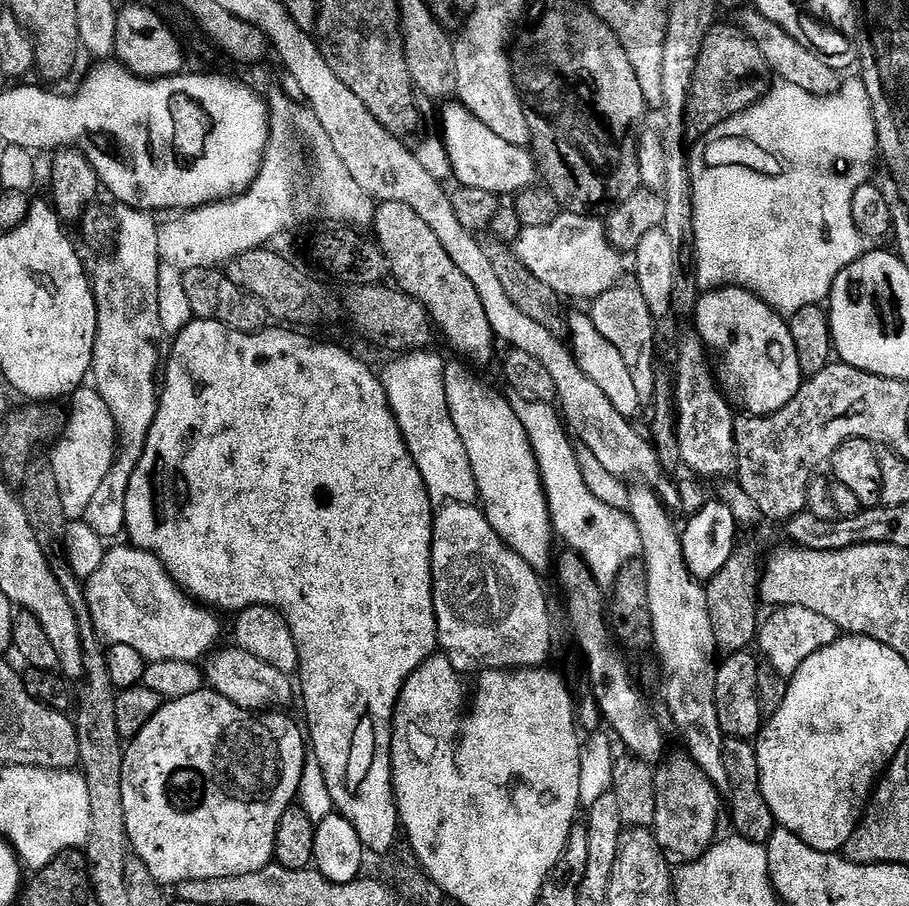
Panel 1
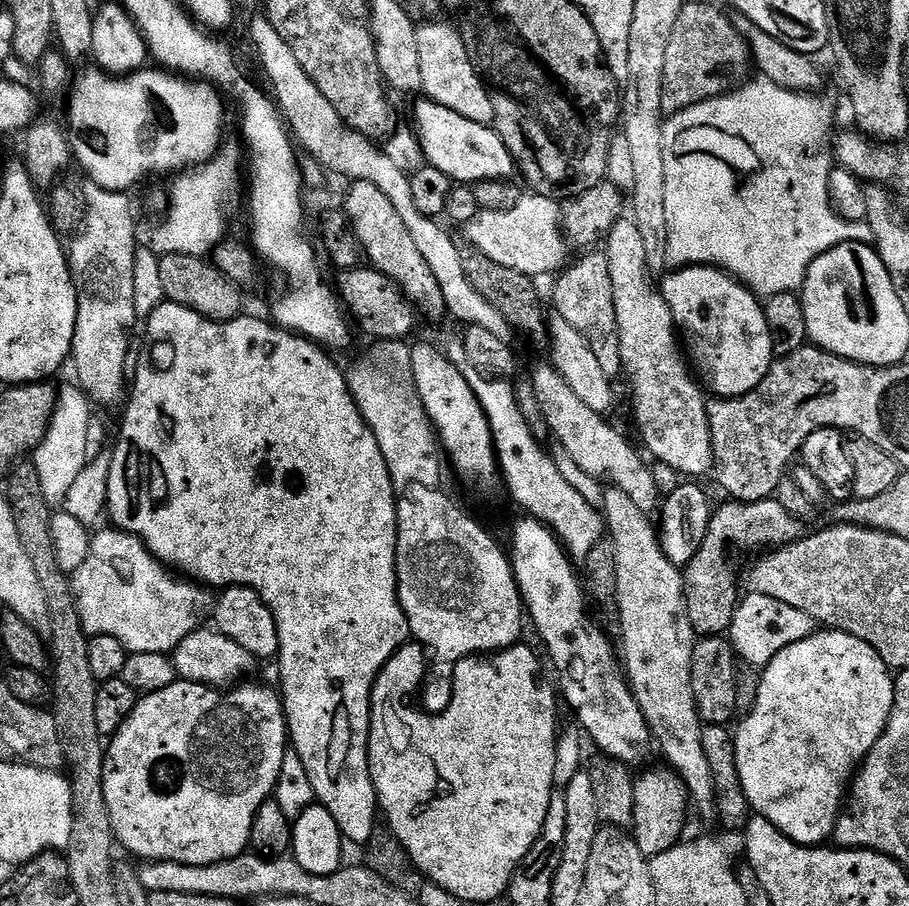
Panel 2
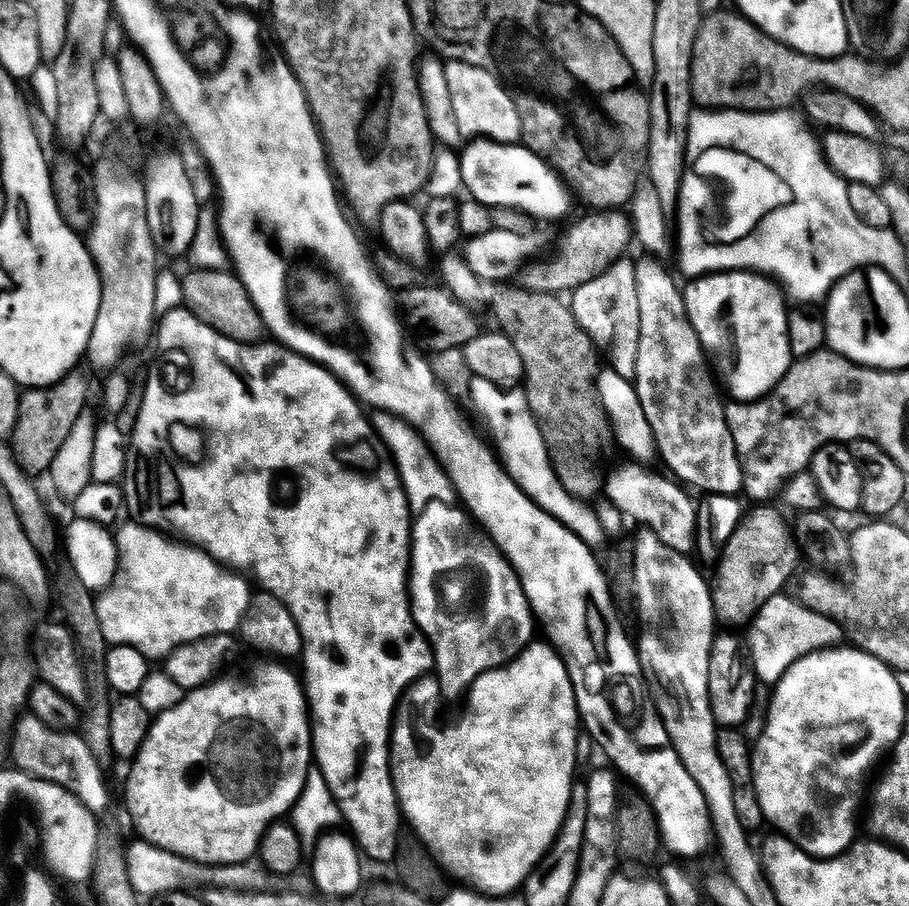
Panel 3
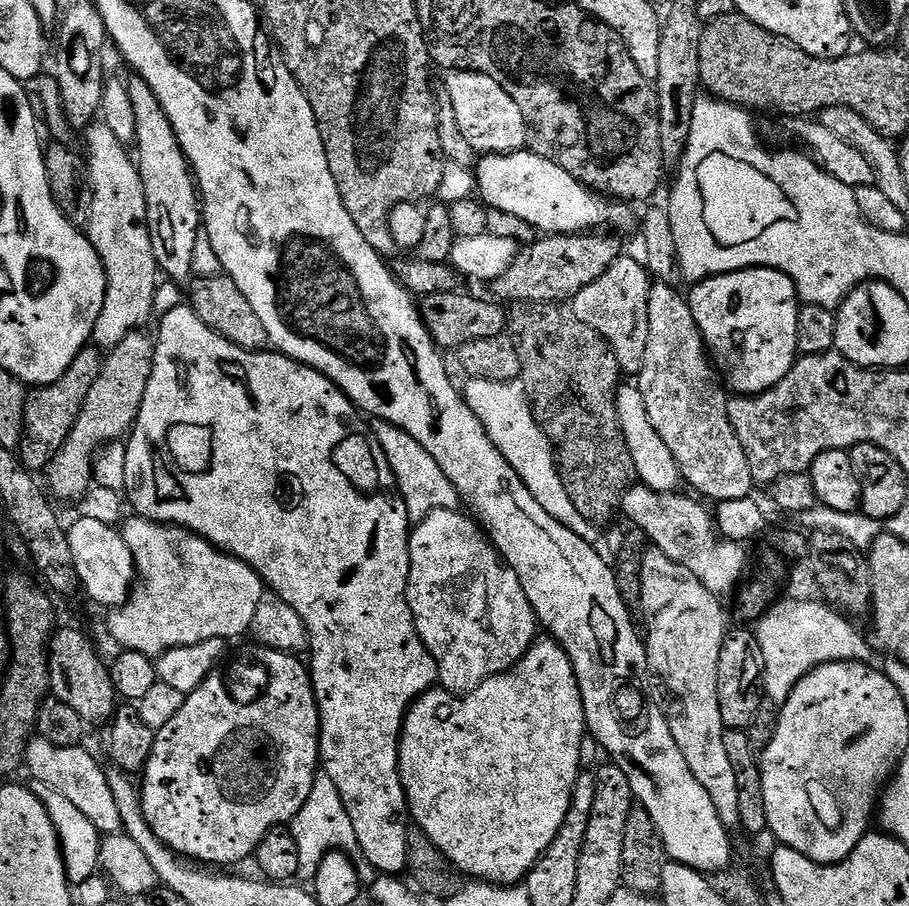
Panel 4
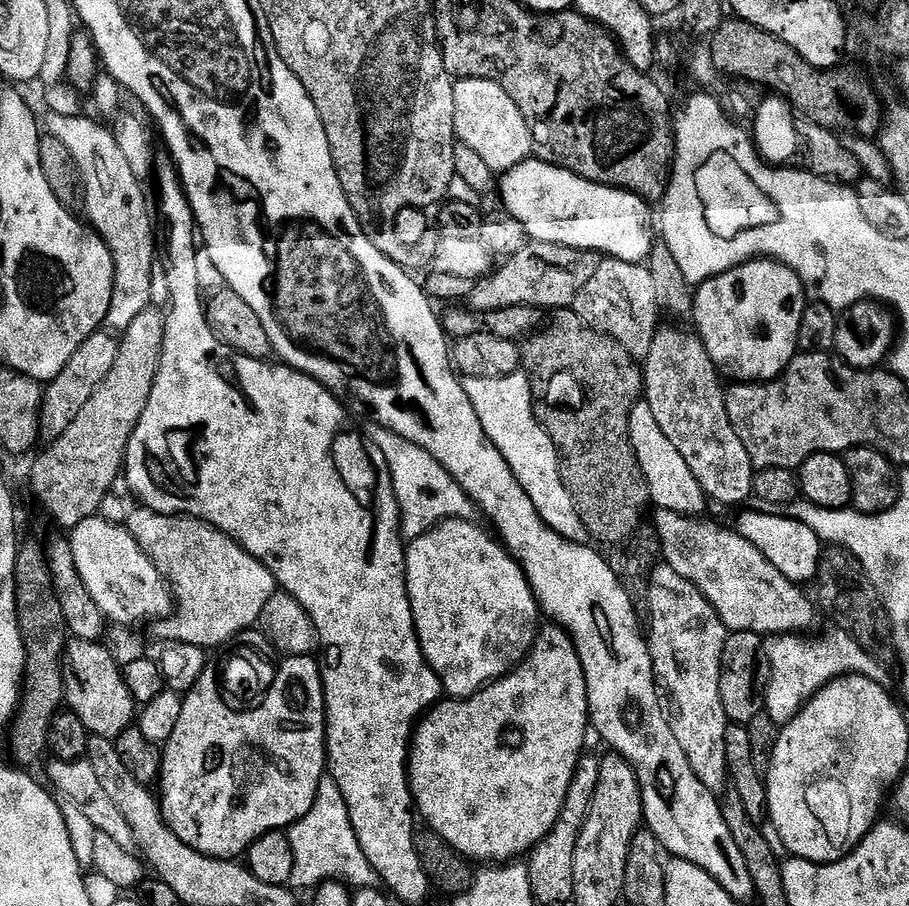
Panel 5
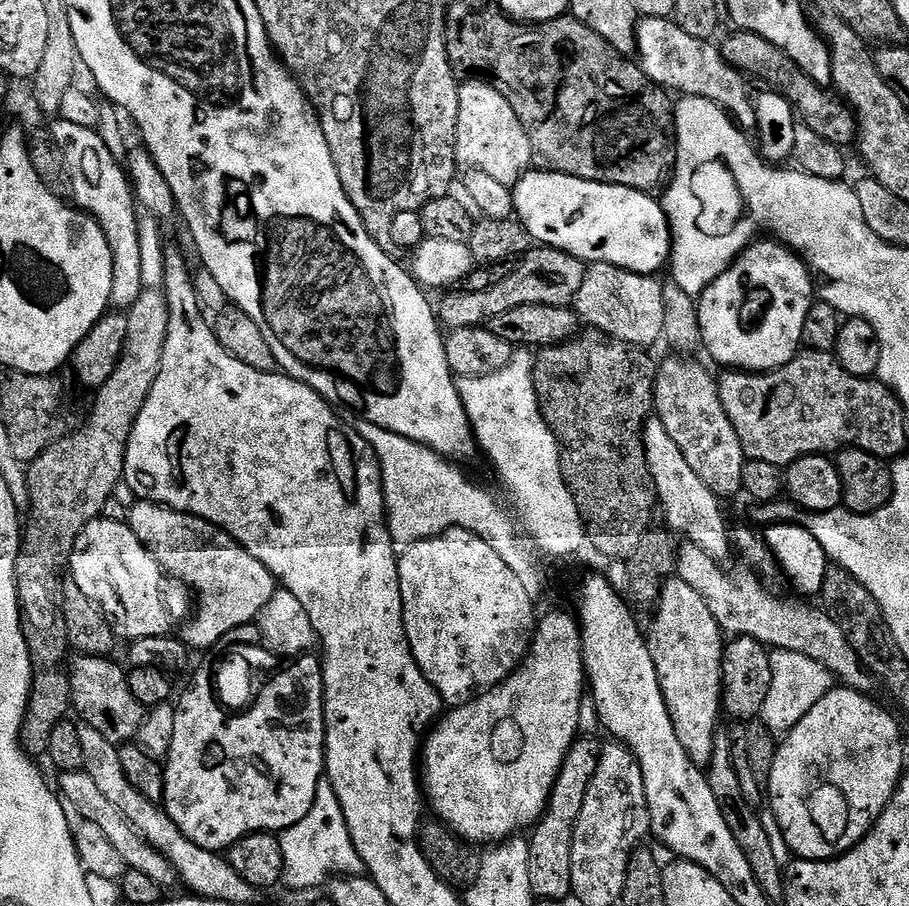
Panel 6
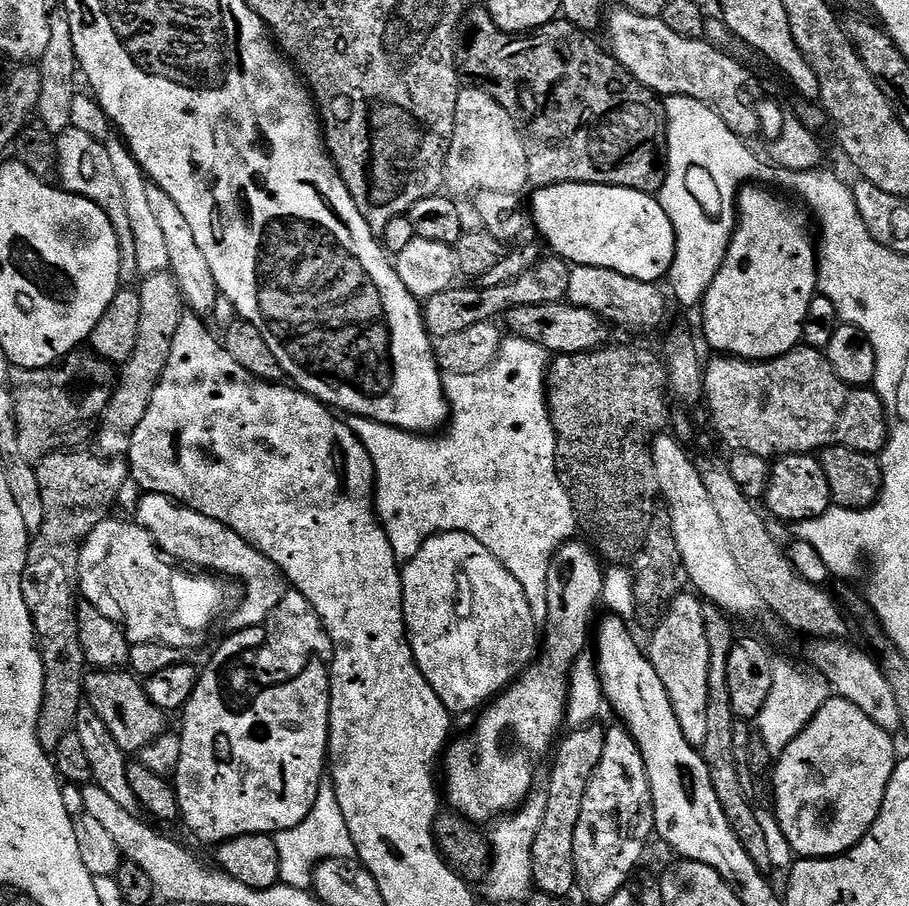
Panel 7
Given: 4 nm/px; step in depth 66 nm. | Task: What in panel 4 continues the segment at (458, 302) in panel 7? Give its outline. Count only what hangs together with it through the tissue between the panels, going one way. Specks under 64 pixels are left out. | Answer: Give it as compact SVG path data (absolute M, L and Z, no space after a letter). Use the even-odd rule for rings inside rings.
M548 234L543 238L533 239L531 243L517 251L514 262L510 262L506 274L491 281L490 288L494 294L492 296L496 298L513 296L513 301L516 302L538 304L571 301L583 288L590 286L590 282L602 278L602 274L606 274L606 270L610 270L613 262L619 259L620 250L613 246L611 238L600 235L604 234Z

